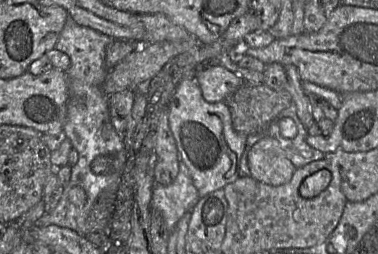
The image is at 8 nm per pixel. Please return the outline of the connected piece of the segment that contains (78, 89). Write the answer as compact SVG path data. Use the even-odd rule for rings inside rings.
M68 17L55 44L56 49L66 53L70 58L67 75L69 80L69 100L67 103L67 117L63 132L70 140L72 148L78 153L77 162L71 166L71 177L55 209L44 213L33 226L57 225L69 228L85 236L87 217L101 192L105 190L117 192L122 173L127 161L127 150L122 138L113 127L109 112L109 96L102 89L109 70L105 64L106 48L113 38L92 28L81 26ZM99 155L113 155L114 169L103 174L96 174L91 169L91 162ZM74 186L80 186L86 194L83 206L76 206L68 197Z

